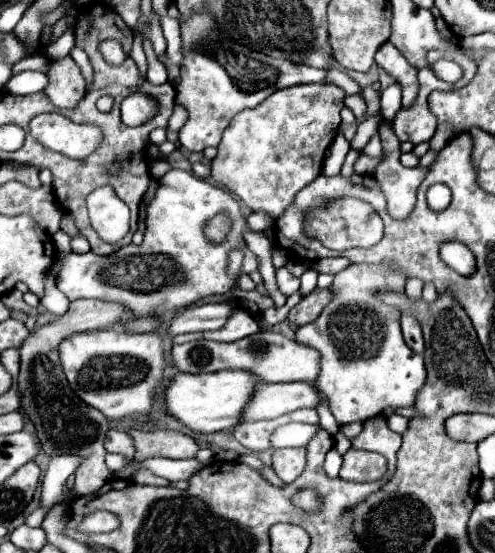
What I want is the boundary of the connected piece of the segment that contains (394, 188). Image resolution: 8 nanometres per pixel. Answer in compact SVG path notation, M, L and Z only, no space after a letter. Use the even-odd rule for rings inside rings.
M384 121L379 128L379 135L385 151L384 160L376 166L374 178L382 186L382 192L388 198L388 212L394 218L406 218L416 204L416 190L426 176L426 168L406 168L400 164L400 141L391 128L391 123Z

